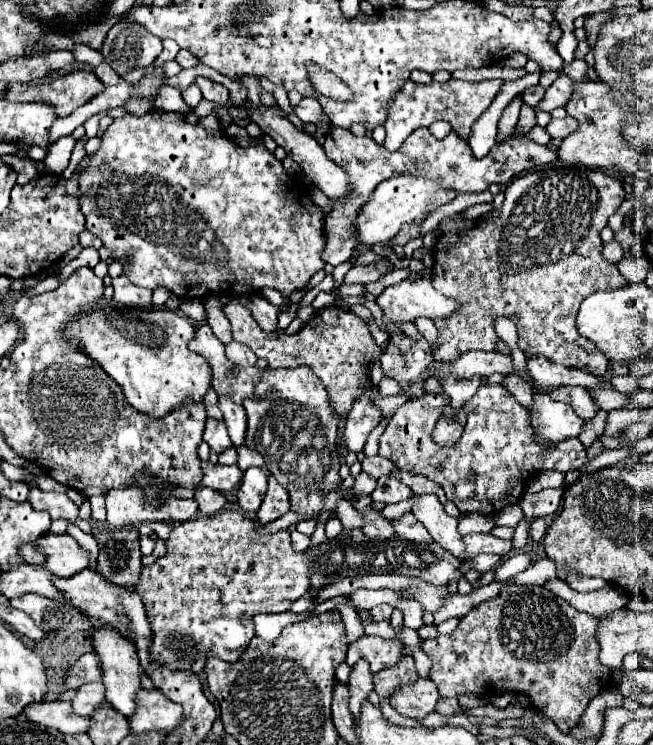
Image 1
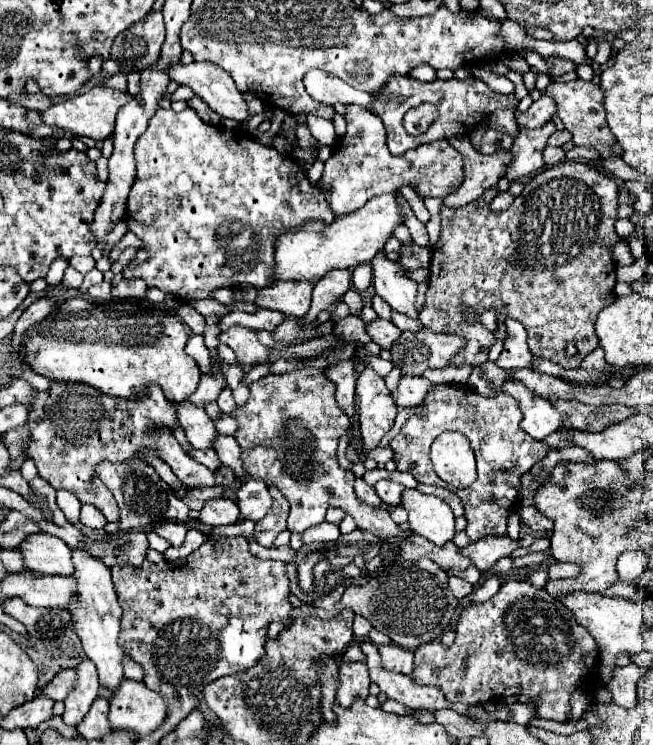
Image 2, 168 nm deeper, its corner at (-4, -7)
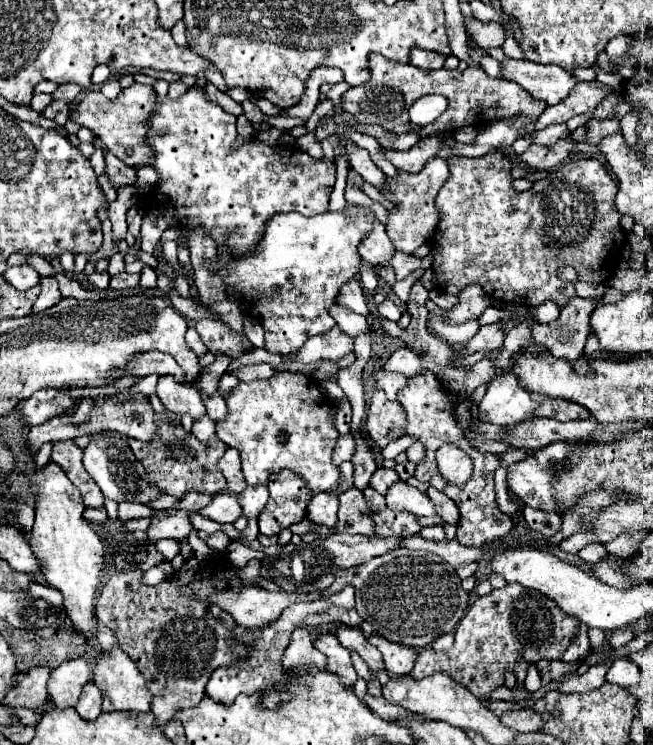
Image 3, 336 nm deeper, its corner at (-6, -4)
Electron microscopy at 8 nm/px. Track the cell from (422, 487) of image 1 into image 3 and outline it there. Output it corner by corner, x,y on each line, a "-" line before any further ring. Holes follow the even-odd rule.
430,486
426,494
430,496
432,502
436,502
436,508
440,510
440,516
444,518
446,524
458,524
458,520
460,520
458,506
456,506
444,492
440,492
440,490
436,490
436,488

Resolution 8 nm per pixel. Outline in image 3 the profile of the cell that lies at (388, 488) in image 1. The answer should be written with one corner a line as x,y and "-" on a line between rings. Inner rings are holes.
378,468
370,478
370,486
380,494
386,494
388,488
396,482
400,482
400,476
396,474
396,470
390,470
390,468

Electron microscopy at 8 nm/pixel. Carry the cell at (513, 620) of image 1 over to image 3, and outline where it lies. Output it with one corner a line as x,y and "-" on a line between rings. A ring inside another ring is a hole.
506,584
504,588
492,590
488,596
476,596
466,616
456,626
454,648
448,652
436,652
430,646
422,648
408,676
422,680
430,674
444,672
482,700
490,698
498,686
504,686
506,670
516,672
520,658
524,658
528,666
544,658
560,660
578,634
580,620
562,612
552,598
520,584

